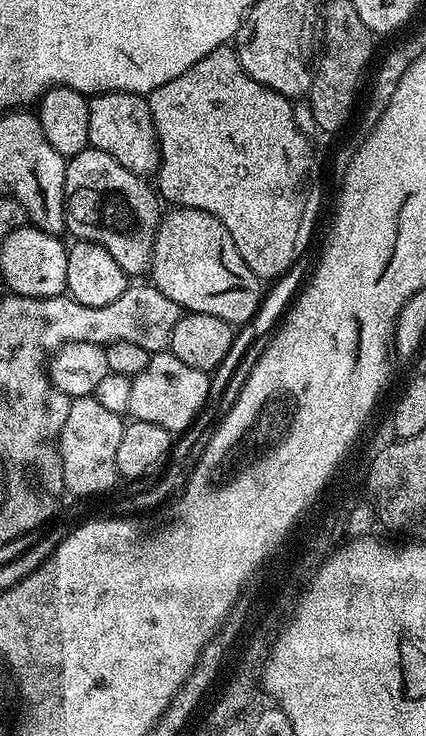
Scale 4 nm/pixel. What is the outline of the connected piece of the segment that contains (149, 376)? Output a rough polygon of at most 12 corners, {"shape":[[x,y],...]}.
{"shape":[[170,350],[132,377],[131,419],[186,431],[209,373]]}

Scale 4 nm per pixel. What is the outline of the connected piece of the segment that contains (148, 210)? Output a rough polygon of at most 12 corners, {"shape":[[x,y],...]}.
{"shape":[[91,146],[67,157],[64,226],[130,278],[152,267],[153,185]]}

